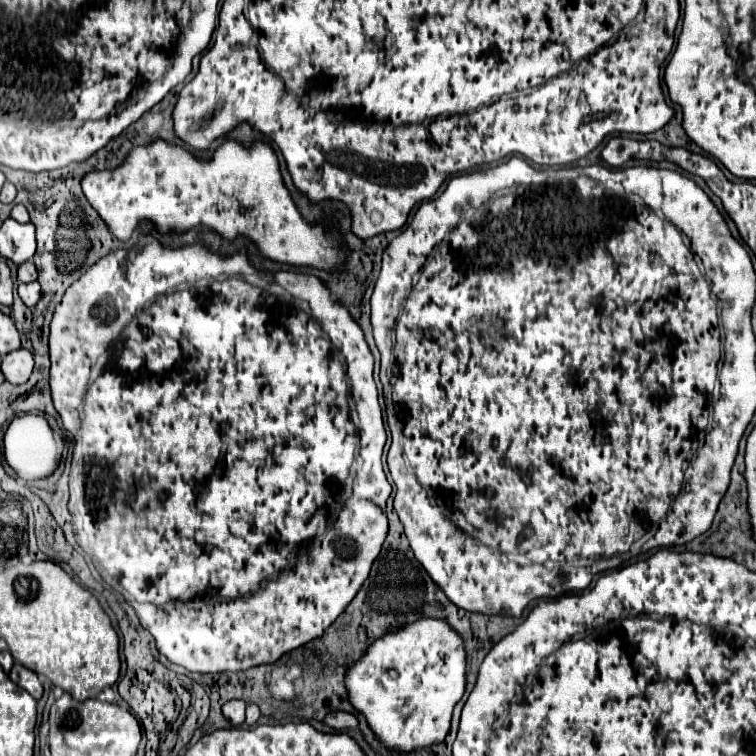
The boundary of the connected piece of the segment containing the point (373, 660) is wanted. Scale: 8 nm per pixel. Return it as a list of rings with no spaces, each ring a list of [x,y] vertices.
[[[422,617],[414,623],[398,629],[388,629],[378,637],[344,673],[344,685],[348,701],[362,713],[376,739],[392,753],[414,753],[418,749],[430,749],[444,741],[450,731],[450,719],[454,705],[466,691],[466,649],[464,639],[450,623],[442,619]]]

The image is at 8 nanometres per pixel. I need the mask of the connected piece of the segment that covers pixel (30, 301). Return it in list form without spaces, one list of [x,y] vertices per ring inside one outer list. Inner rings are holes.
[[[34,281],[34,283],[20,283],[18,285],[18,295],[22,297],[22,301],[28,307],[34,307],[36,301],[40,299],[40,285],[38,285],[38,281]]]

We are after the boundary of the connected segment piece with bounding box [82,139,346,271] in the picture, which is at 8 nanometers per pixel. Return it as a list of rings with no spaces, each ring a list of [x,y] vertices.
[[[158,139],[148,147],[136,147],[134,151],[130,151],[124,165],[114,171],[86,173],[82,179],[82,191],[90,201],[90,205],[106,221],[110,233],[114,233],[114,237],[122,241],[126,241],[132,235],[140,219],[152,219],[160,233],[168,233],[168,231],[182,233],[202,223],[230,241],[236,235],[246,235],[258,245],[264,257],[290,265],[314,265],[318,269],[334,271],[334,269],[342,269],[342,261],[346,255],[346,251],[338,245],[336,233],[328,235],[322,231],[322,227],[312,227],[300,217],[290,193],[282,183],[278,159],[274,151],[262,143],[258,143],[252,151],[246,151],[236,141],[226,141],[224,145],[218,147],[210,163],[200,163],[184,149],[170,147],[162,139]]]

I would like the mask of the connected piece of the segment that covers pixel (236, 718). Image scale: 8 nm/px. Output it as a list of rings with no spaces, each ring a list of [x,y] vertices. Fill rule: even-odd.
[[[232,699],[232,701],[228,701],[228,703],[222,707],[222,713],[224,713],[224,717],[226,717],[232,725],[242,725],[242,723],[244,723],[244,709],[246,709],[246,703],[244,703],[244,701]]]

